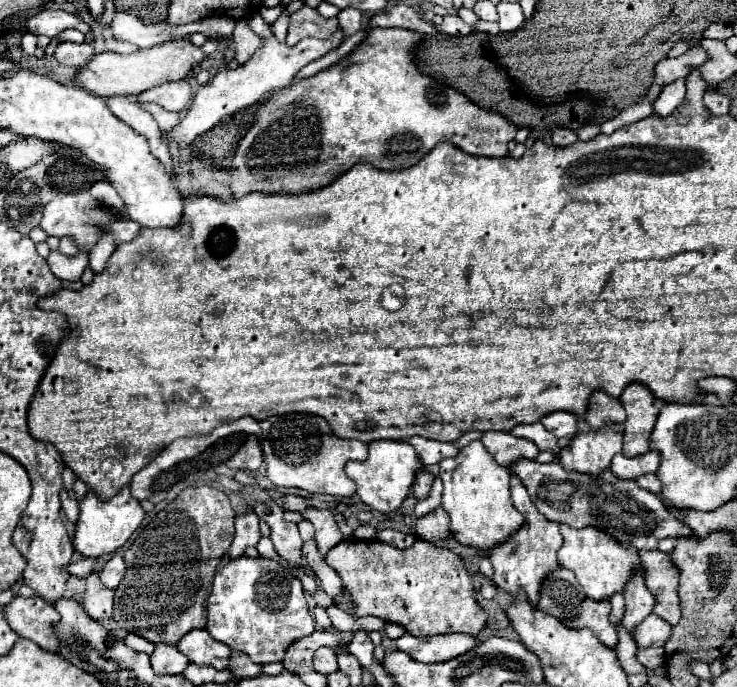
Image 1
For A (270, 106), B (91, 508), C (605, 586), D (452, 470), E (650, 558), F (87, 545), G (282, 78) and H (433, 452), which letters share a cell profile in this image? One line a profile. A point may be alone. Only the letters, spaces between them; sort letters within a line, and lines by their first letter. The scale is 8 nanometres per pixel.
A
B F
C
D
E
G
H

